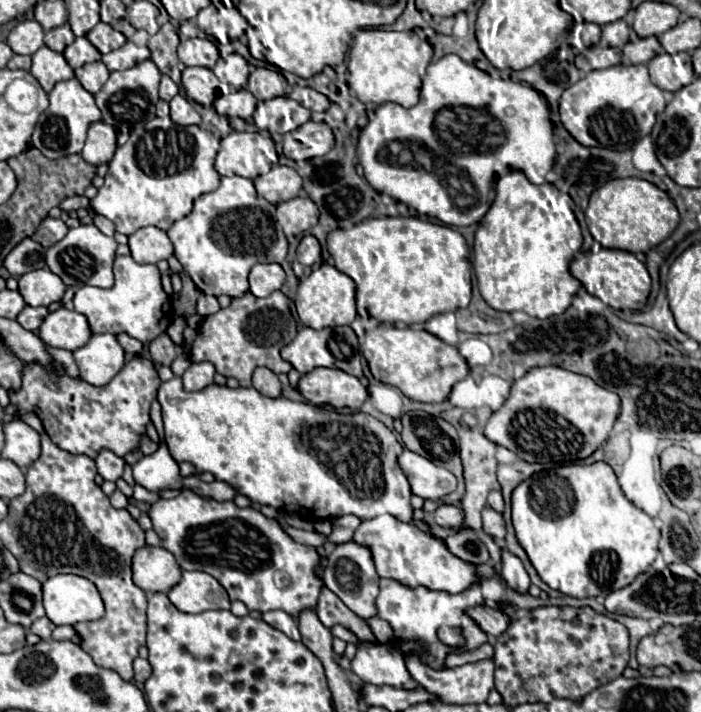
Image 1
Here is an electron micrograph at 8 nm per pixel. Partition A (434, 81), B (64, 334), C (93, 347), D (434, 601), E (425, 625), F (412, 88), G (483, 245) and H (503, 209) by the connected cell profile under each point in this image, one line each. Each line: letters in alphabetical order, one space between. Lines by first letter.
A
B
C
D E
F
G H

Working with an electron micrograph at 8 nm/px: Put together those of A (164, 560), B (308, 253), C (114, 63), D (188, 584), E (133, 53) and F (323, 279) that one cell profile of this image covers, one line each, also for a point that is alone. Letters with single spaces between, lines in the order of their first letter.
A
B
C E
D
F

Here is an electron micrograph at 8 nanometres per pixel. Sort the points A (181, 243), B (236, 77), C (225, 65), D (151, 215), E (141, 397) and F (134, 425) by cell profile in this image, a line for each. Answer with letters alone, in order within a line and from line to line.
A
B C
D
E F

